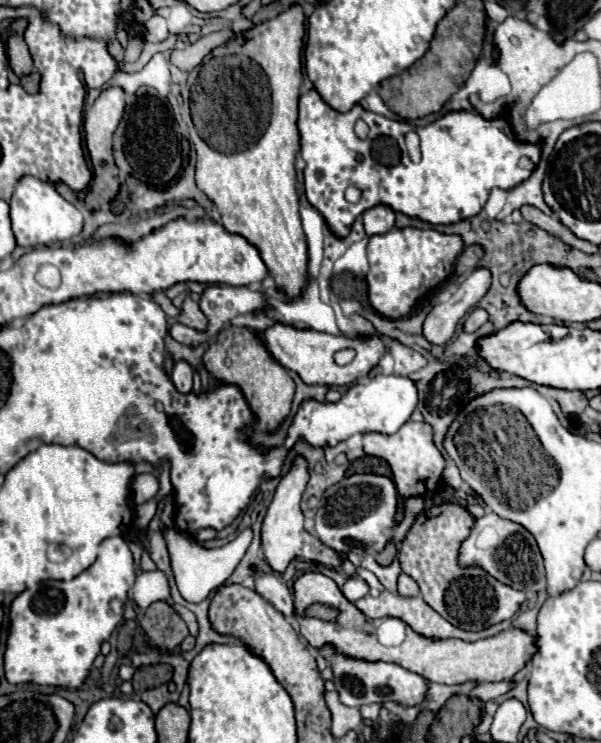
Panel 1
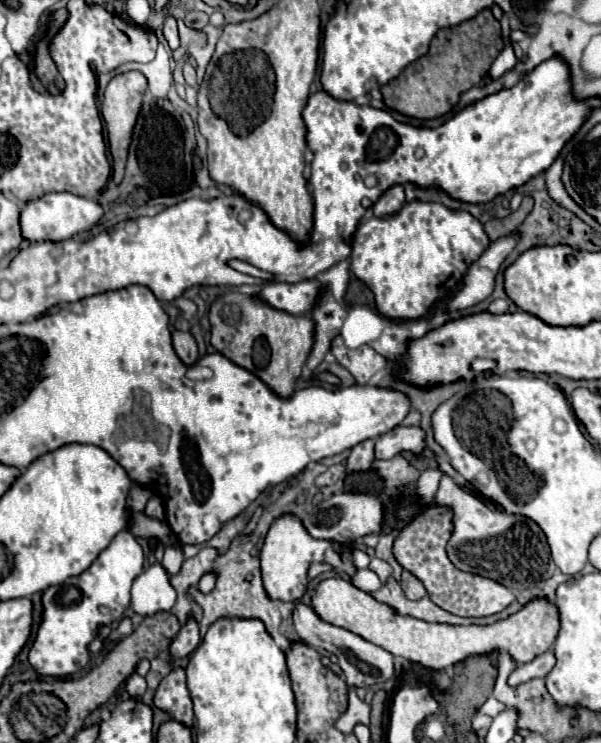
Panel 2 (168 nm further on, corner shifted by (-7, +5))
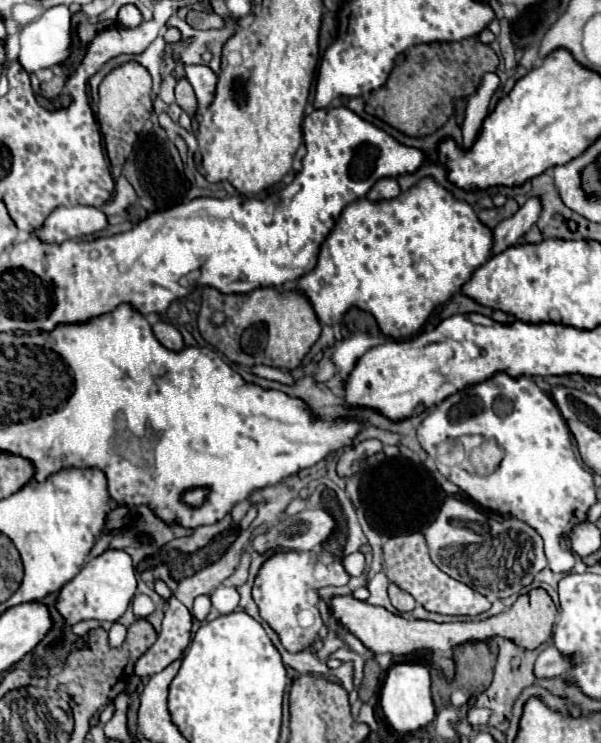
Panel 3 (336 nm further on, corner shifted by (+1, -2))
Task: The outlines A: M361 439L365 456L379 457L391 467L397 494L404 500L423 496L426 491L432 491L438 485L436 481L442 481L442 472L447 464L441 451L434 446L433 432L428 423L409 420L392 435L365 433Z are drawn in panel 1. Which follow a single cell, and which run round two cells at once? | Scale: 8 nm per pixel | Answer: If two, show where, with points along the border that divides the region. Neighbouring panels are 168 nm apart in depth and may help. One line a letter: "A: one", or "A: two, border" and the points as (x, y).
A: one

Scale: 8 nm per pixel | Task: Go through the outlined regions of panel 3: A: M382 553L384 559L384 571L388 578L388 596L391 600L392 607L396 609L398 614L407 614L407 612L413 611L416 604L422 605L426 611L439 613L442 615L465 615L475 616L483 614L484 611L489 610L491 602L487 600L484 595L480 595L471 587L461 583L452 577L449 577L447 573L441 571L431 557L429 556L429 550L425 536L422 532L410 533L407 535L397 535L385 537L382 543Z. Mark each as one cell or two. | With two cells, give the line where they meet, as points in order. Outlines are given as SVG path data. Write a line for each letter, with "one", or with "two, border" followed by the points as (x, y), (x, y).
A: two, border (389, 583), (391, 581), (394, 582), (402, 590), (406, 591), (416, 603)

